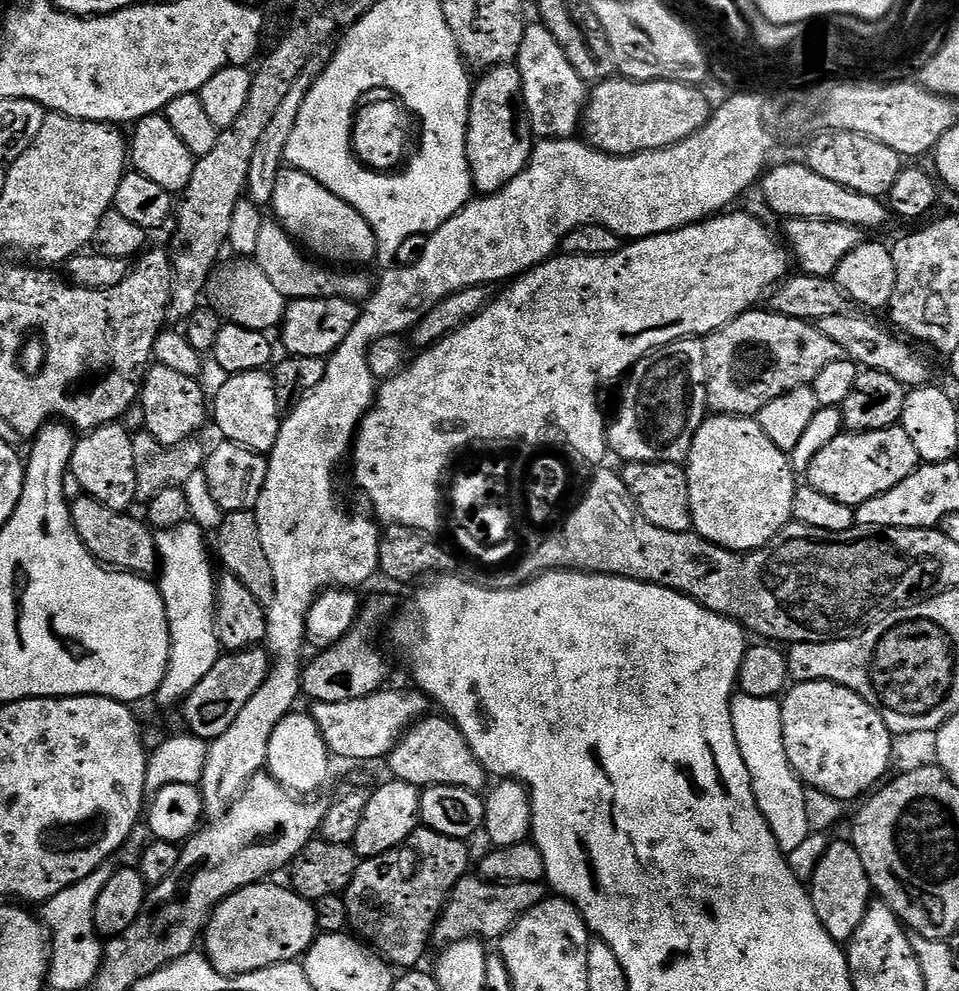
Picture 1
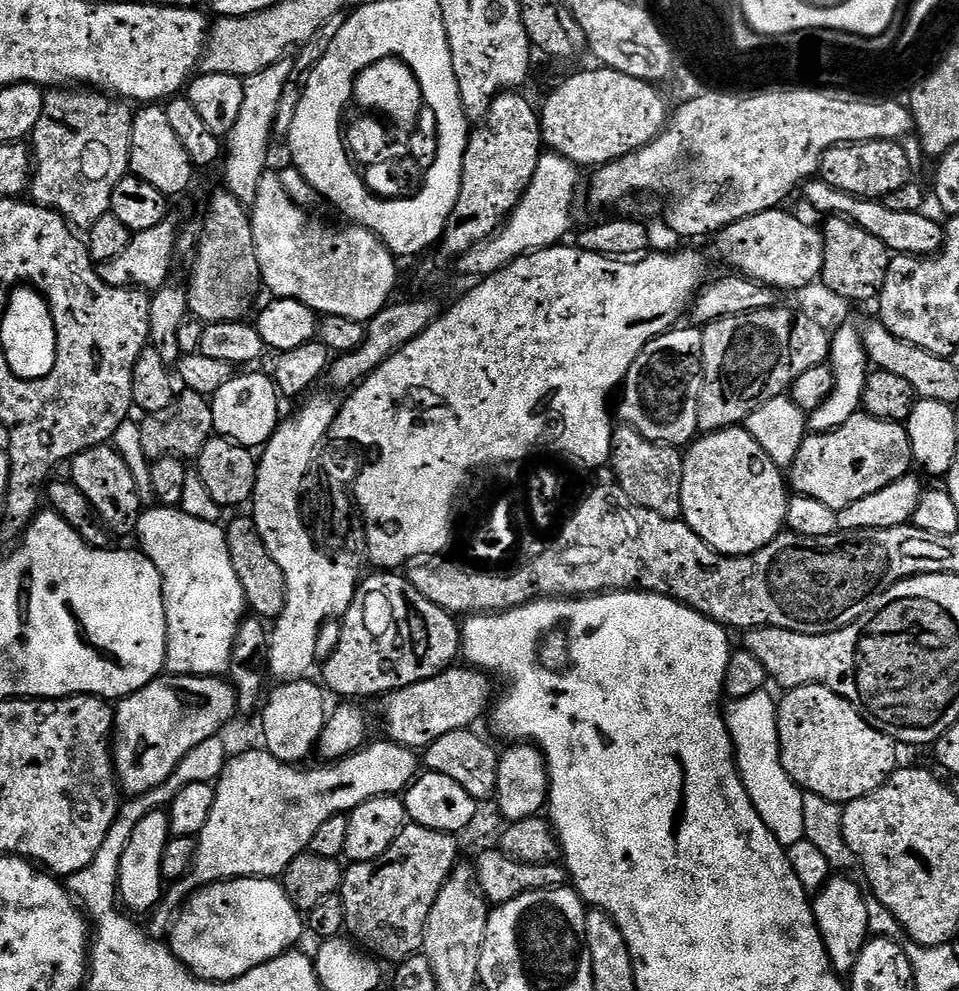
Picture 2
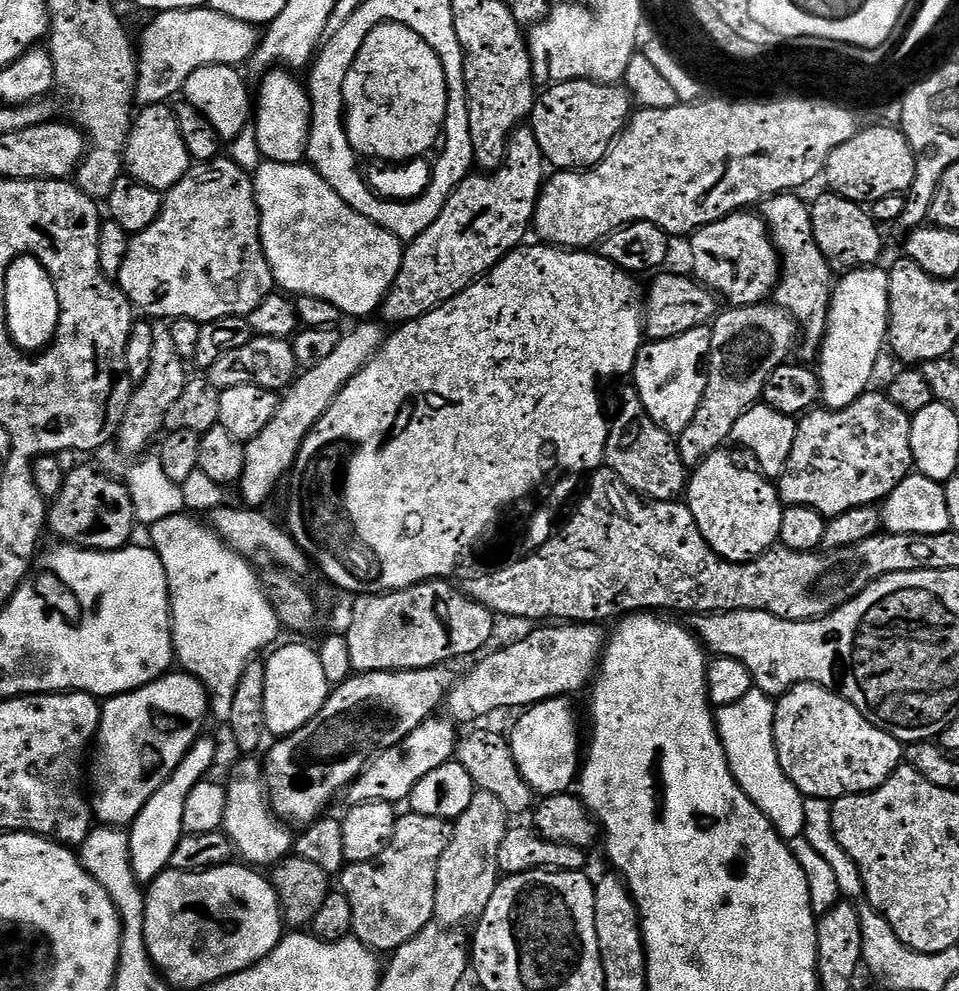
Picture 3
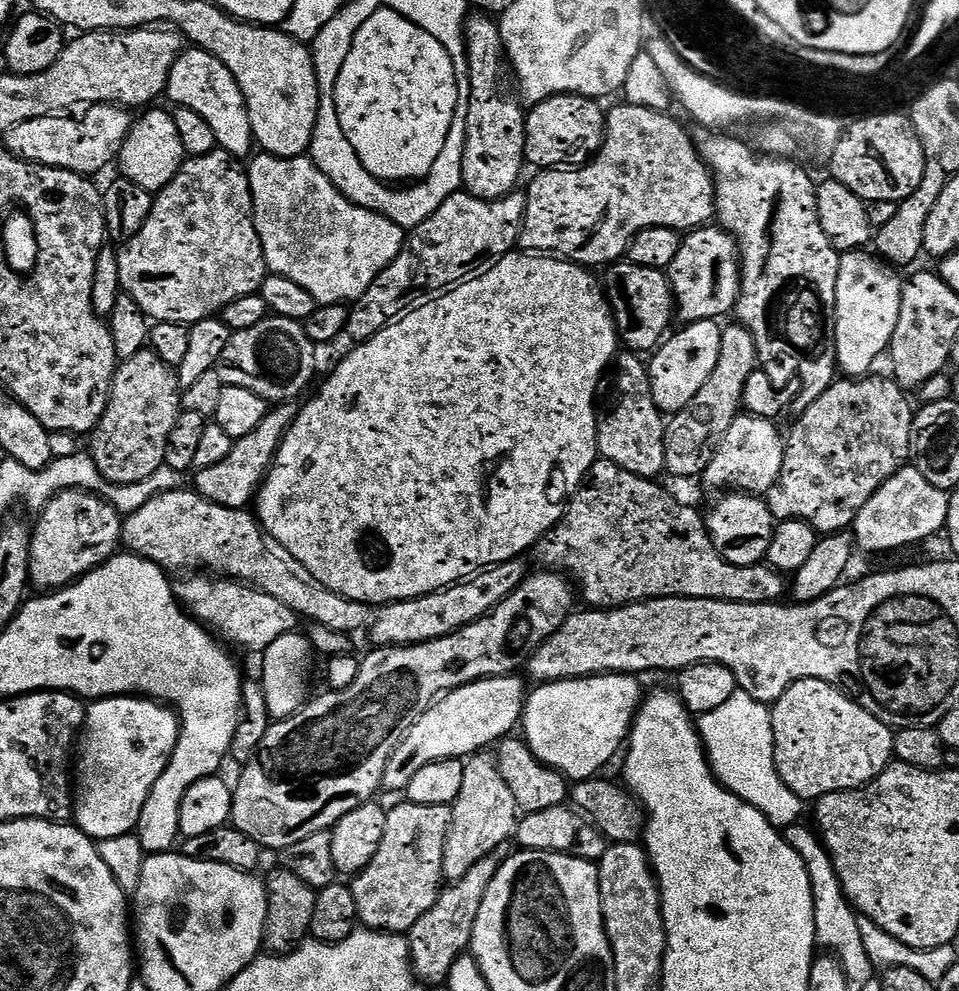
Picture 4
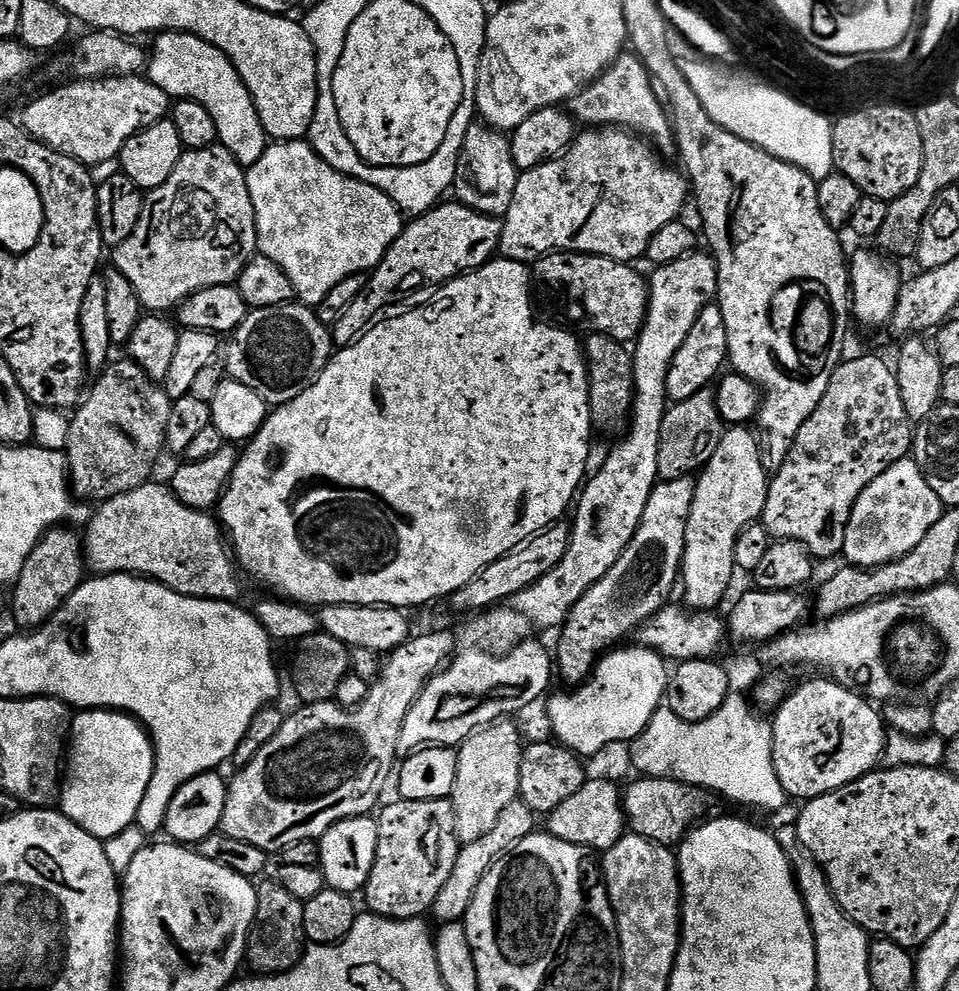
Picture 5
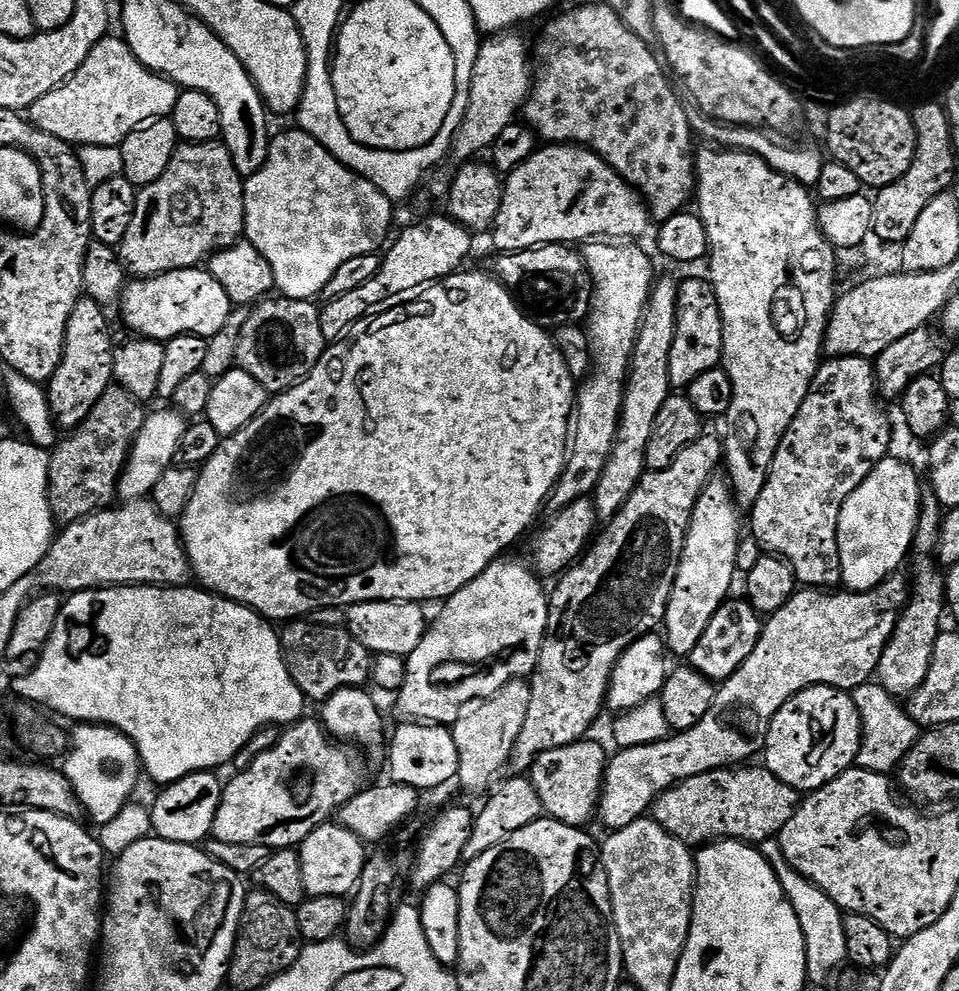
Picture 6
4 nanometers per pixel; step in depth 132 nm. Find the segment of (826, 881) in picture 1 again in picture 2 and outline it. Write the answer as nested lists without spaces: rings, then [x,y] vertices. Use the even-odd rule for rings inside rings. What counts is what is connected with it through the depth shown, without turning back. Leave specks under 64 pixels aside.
[[[836,874],[829,879],[823,890],[815,893],[812,900],[812,913],[820,931],[822,942],[826,946],[826,954],[837,974],[850,974],[858,962],[858,954],[862,954],[865,944],[870,939],[867,924],[866,892],[859,888],[851,875]]]

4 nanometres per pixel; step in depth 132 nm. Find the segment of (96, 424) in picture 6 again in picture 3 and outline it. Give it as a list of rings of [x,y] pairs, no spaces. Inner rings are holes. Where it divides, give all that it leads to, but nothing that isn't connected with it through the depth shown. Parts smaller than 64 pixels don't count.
[[[156,322],[152,324],[152,329],[154,330],[154,351],[153,356],[150,357],[150,374],[143,382],[135,385],[130,402],[126,406],[126,414],[122,418],[118,433],[118,447],[124,453],[125,457],[128,458],[143,457],[147,453],[144,451],[152,443],[152,447],[157,443],[158,437],[165,431],[164,423],[166,422],[166,414],[170,414],[170,406],[174,406],[174,402],[178,402],[178,397],[182,394],[182,390],[188,385],[190,379],[190,373],[184,369],[187,368],[186,362],[174,347],[174,338],[170,335],[168,324]]]

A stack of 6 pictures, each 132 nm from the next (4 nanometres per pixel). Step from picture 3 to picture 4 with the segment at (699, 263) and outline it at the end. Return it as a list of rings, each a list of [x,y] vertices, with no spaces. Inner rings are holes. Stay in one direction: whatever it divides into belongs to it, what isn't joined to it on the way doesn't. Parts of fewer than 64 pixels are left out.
[[[701,226],[681,239],[678,254],[674,254],[674,262],[668,264],[666,275],[672,287],[672,297],[676,299],[676,311],[684,324],[693,324],[709,317],[721,318],[735,309],[740,298],[740,249],[736,246],[736,240],[723,228]]]

